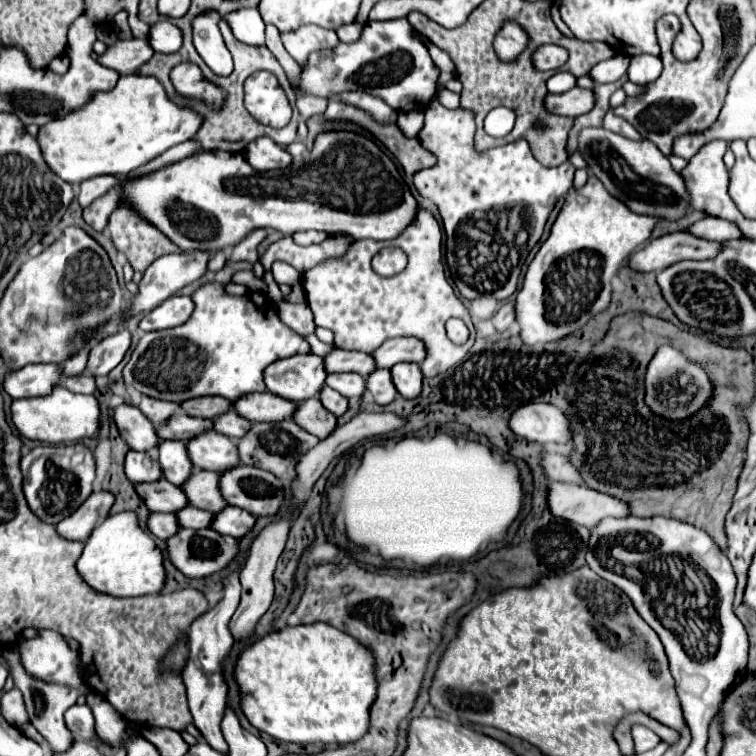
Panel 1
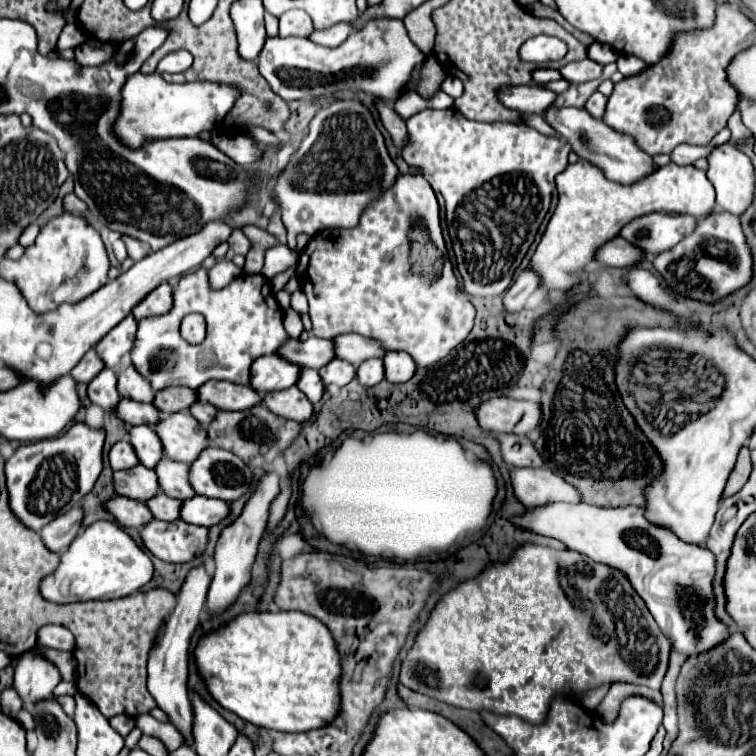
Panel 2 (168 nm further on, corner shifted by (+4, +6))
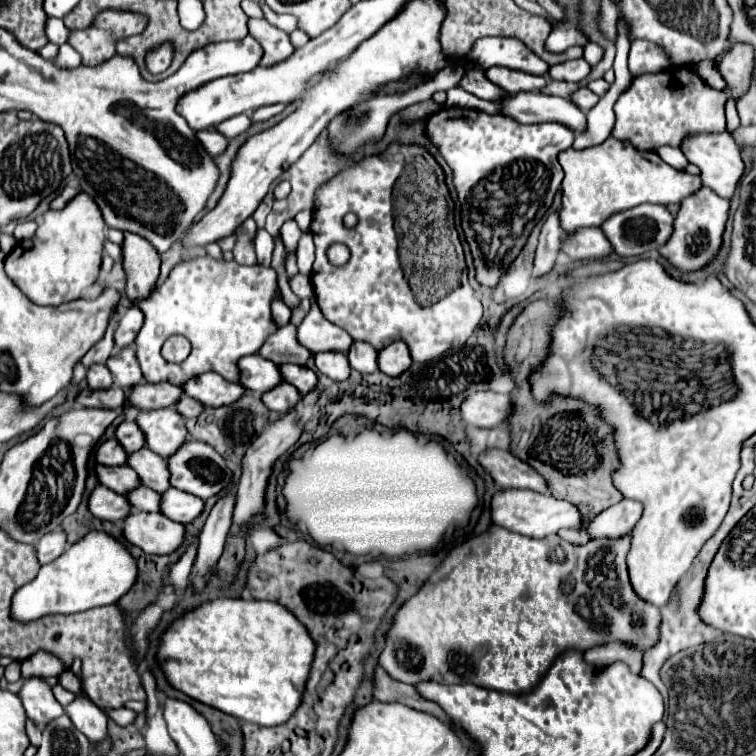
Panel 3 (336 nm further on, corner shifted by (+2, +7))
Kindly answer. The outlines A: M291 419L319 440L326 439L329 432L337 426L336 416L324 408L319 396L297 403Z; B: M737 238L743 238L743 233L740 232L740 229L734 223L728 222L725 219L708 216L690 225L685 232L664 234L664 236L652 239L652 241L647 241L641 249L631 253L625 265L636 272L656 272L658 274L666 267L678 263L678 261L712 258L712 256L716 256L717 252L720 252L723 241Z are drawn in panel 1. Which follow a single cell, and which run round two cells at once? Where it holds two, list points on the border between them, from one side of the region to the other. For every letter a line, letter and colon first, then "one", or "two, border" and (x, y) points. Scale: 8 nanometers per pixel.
A: one
B: two, border (685, 232), (709, 241), (717, 241), (720, 244)

